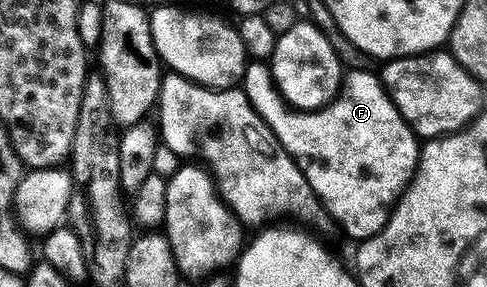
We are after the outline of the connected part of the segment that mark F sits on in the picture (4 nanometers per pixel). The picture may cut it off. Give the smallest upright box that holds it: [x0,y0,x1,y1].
[243,62,421,242]

